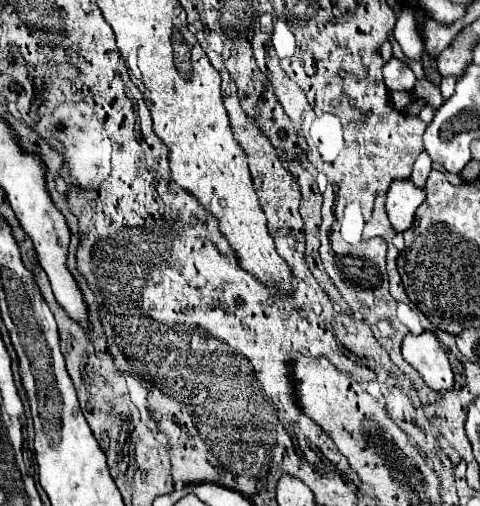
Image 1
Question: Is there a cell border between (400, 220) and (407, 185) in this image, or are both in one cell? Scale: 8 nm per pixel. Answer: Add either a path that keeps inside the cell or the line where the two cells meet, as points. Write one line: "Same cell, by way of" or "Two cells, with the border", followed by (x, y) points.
Same cell, by way of (401, 203)

